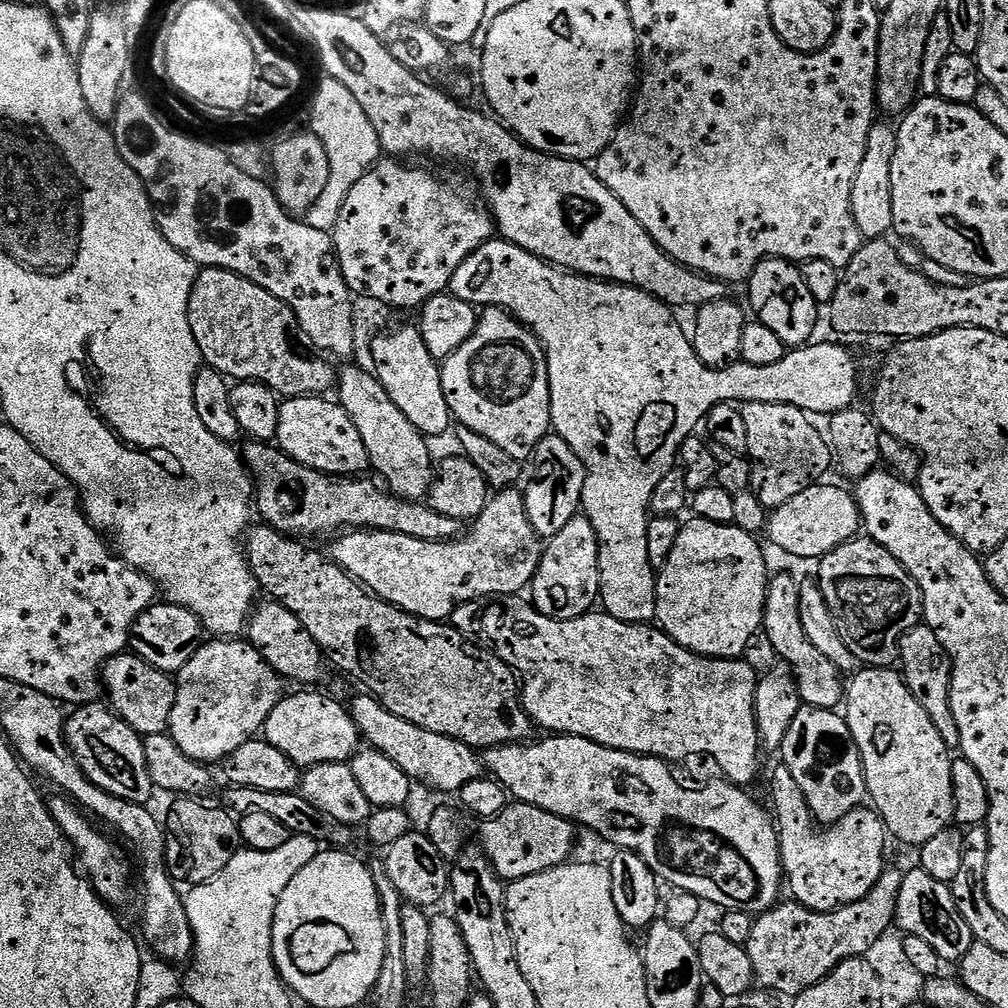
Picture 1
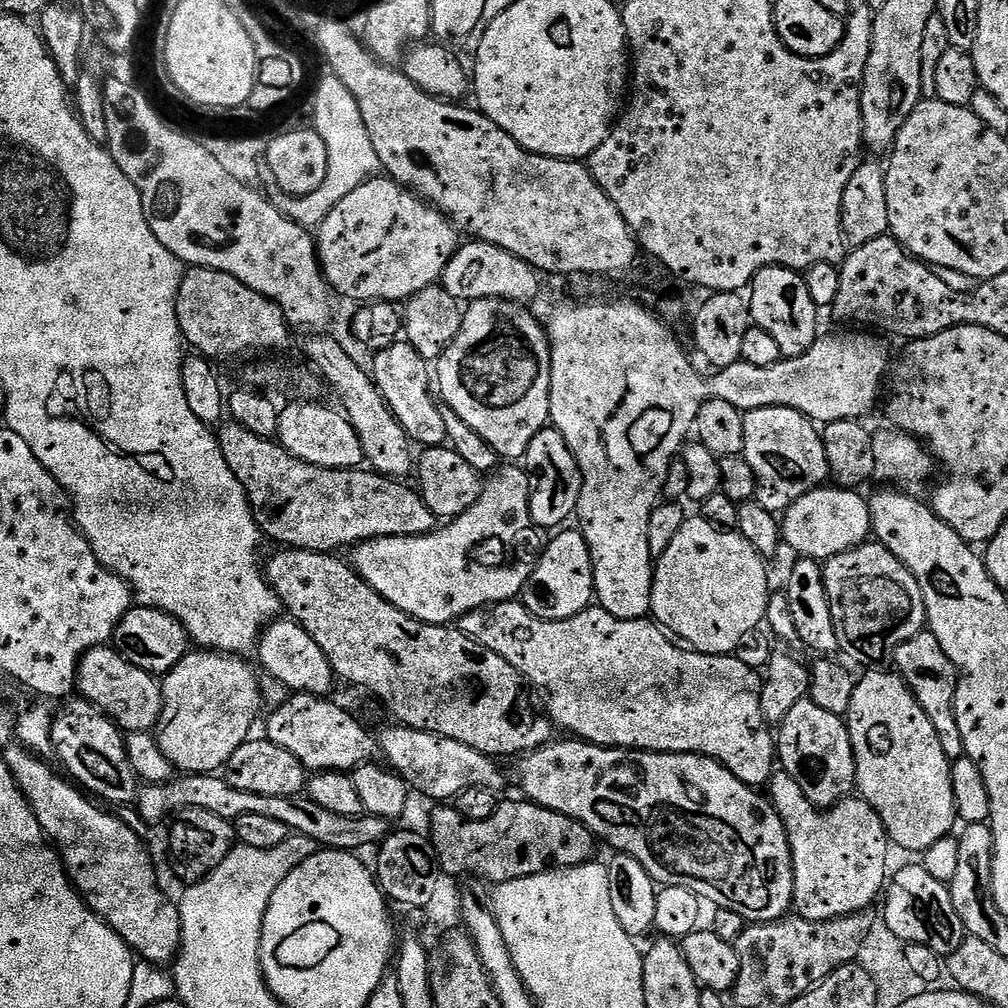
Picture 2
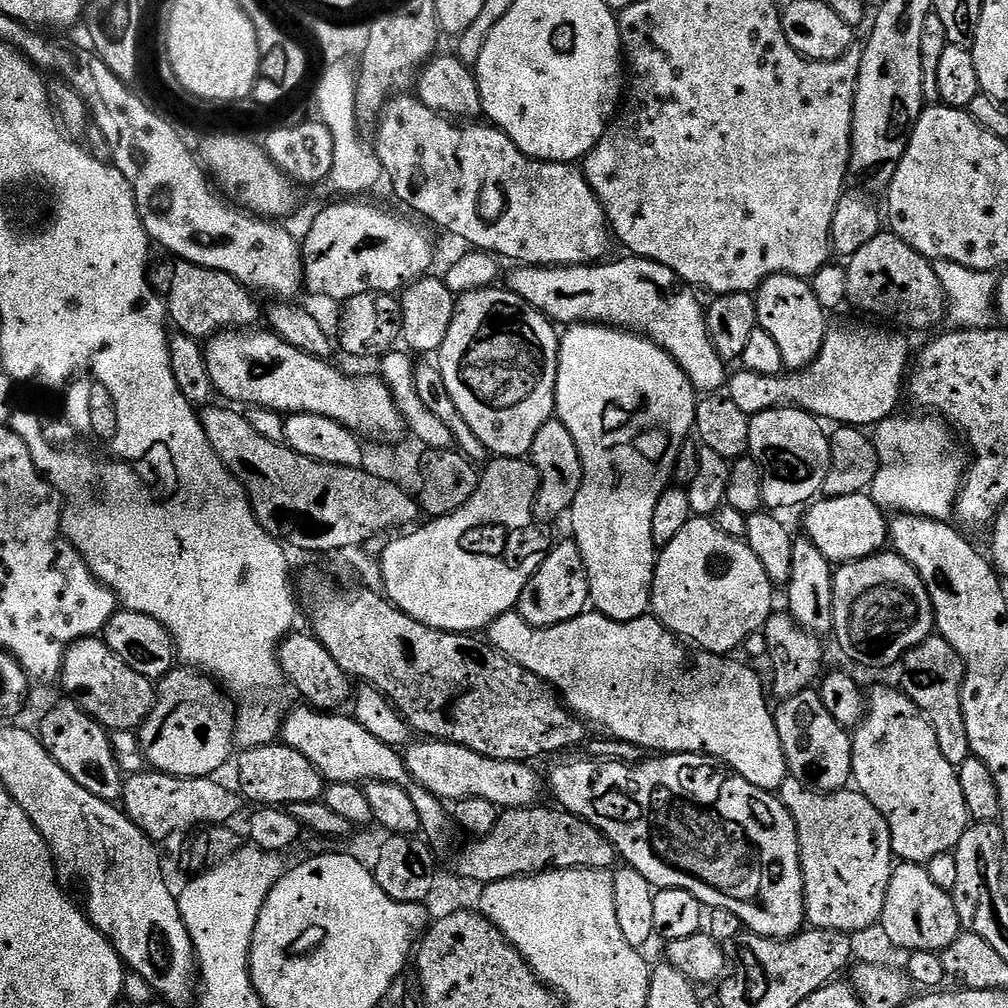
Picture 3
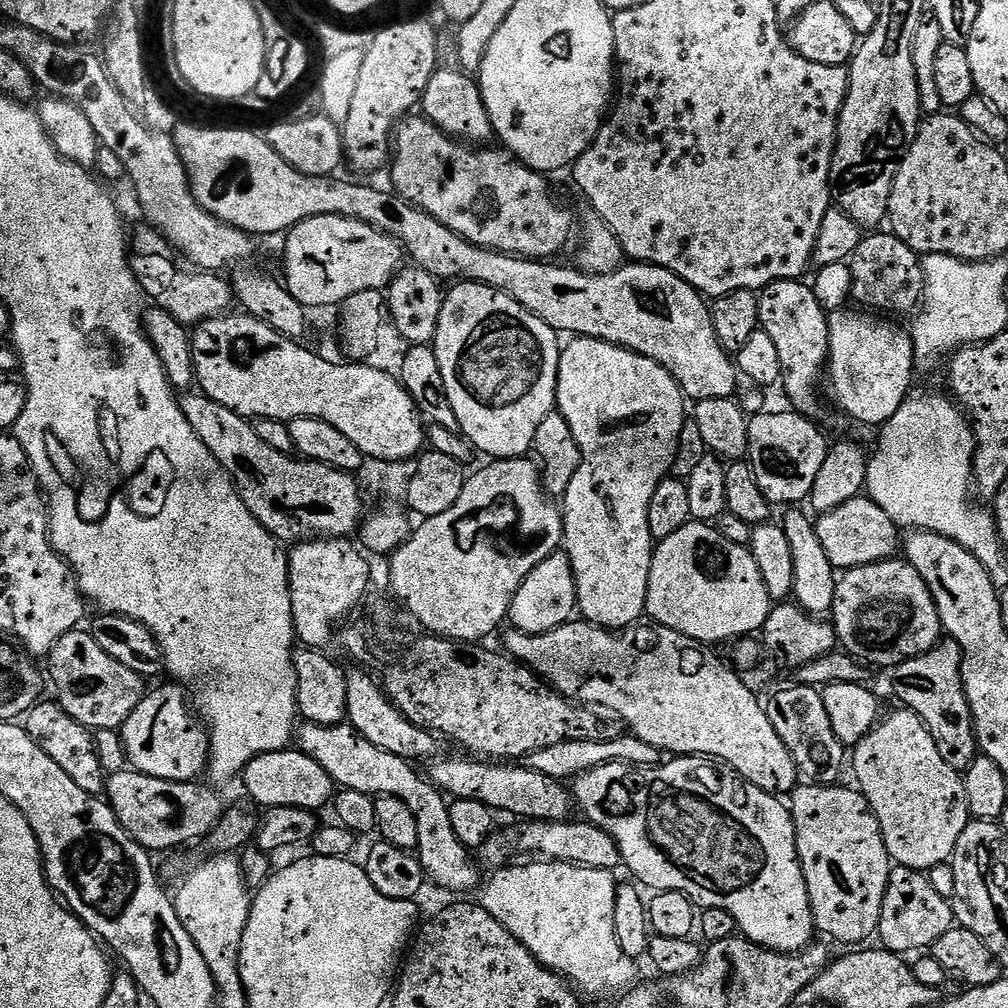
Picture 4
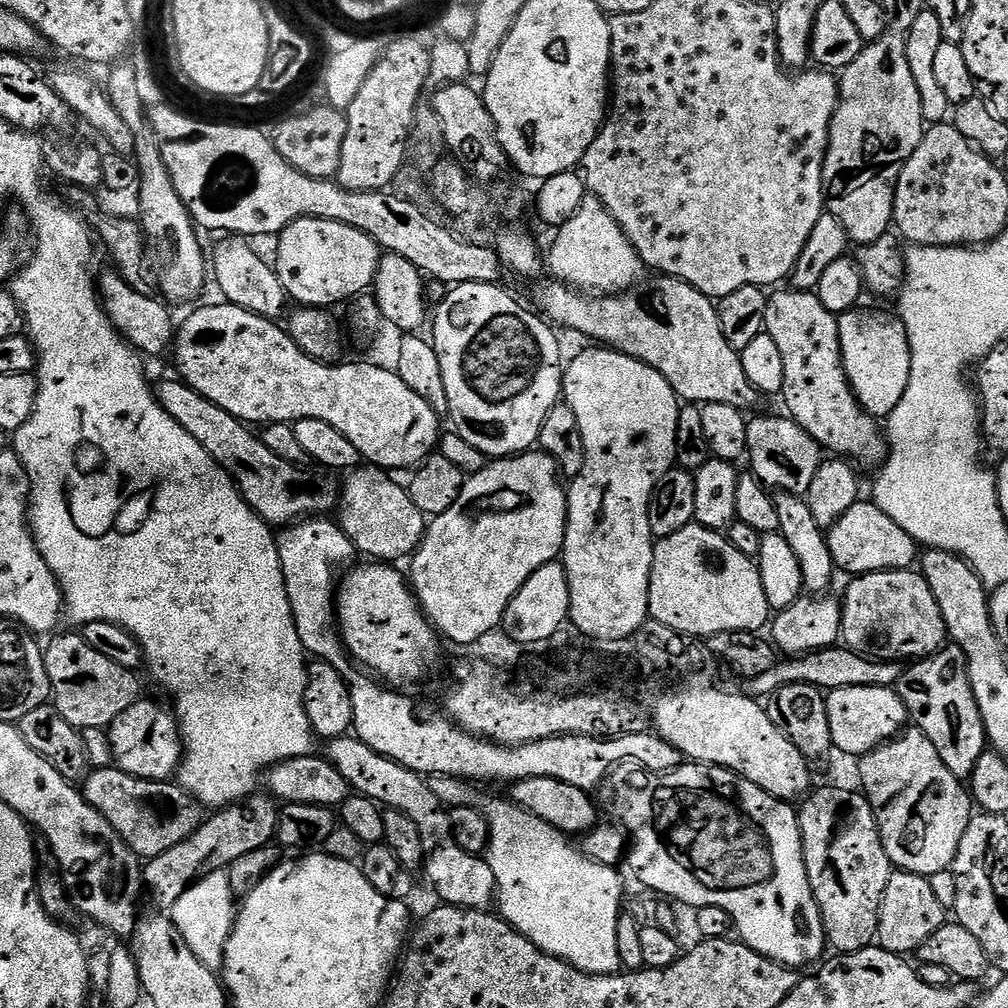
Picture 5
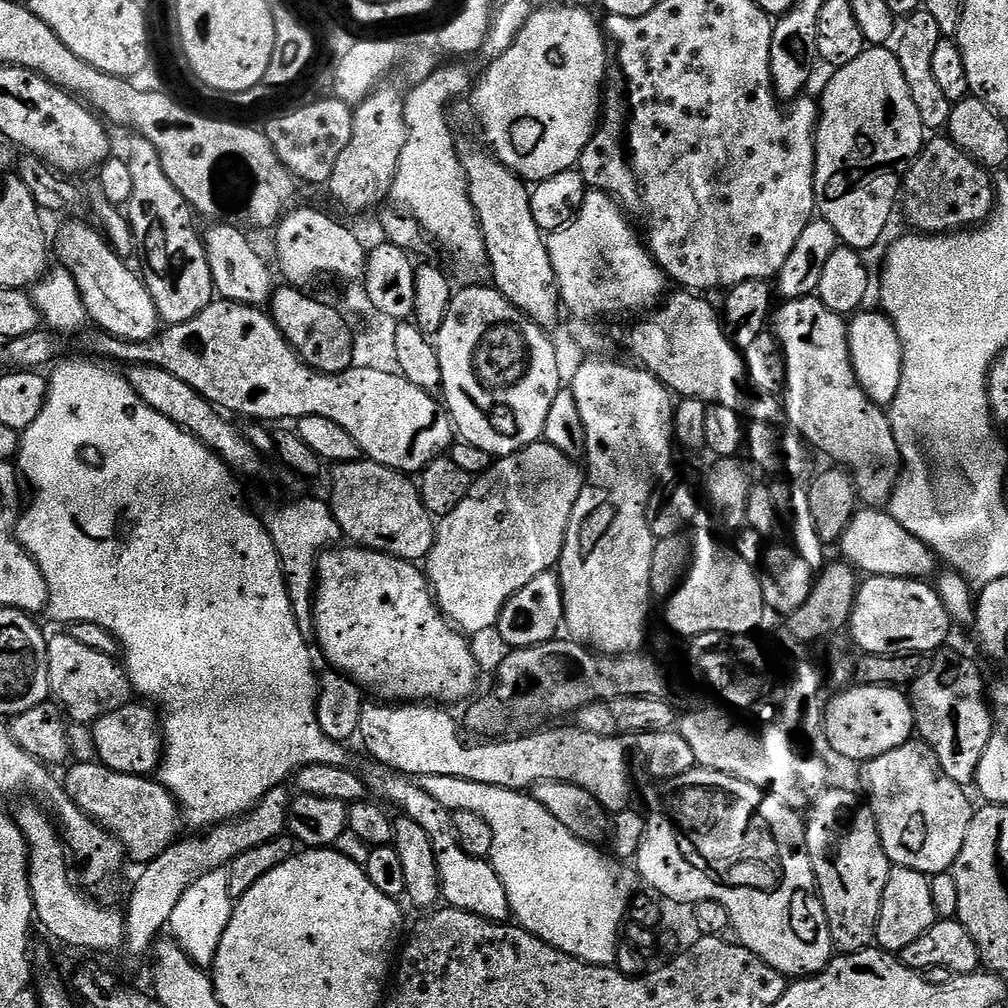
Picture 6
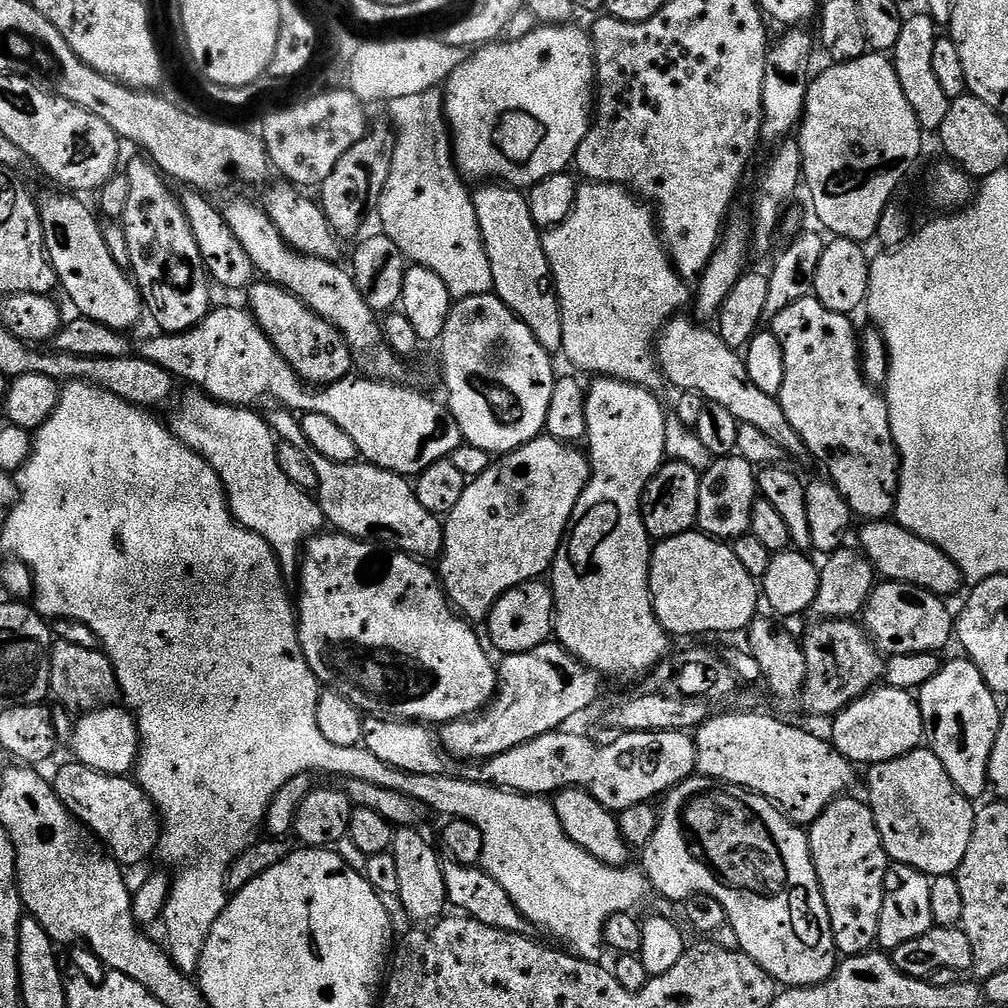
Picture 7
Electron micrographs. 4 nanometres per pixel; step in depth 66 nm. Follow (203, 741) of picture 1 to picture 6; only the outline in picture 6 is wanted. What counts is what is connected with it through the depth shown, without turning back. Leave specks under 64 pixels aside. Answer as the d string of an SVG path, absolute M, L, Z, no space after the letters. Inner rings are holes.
M130 702L97 720L91 729L96 760L110 770L131 776L151 777L159 769L162 759L162 724L157 713L147 703Z

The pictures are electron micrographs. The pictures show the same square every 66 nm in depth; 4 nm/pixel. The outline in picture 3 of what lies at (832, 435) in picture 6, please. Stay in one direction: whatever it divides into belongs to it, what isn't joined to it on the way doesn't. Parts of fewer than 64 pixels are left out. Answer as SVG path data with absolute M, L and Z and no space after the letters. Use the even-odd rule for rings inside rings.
M780 272L766 278L754 293L756 323L778 346L785 369L799 370L808 367L822 350L824 335L830 327L824 321L826 309L818 302L811 283L807 279Z

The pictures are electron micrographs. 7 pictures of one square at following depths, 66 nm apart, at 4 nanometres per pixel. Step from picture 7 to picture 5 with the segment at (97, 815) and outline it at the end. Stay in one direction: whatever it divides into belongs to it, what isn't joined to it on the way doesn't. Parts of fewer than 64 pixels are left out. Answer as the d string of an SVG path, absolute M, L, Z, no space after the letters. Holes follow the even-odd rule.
M115 766L89 771L82 781L82 791L141 858L166 854L170 846L190 838L206 819L205 809L179 783L134 778Z

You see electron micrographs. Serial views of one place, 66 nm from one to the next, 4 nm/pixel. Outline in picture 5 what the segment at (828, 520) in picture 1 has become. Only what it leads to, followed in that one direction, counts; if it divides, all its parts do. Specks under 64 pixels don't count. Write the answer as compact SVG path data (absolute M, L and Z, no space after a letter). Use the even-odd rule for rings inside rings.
M858 502L850 506L850 510L838 518L835 526L827 529L830 554L837 569L841 573L852 572L848 574L911 569L918 560L916 539L906 534L906 530L902 530L902 526L898 526L898 522L894 522L894 518L890 518L890 514L882 511L875 502L864 503Z

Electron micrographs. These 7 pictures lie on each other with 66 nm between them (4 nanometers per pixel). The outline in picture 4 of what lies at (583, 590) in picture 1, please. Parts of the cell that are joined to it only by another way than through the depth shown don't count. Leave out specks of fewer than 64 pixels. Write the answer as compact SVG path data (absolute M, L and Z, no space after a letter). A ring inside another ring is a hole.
M557 550L547 556L518 586L508 611L511 627L526 634L546 634L558 626L569 623L577 615L576 575L570 566L567 552Z

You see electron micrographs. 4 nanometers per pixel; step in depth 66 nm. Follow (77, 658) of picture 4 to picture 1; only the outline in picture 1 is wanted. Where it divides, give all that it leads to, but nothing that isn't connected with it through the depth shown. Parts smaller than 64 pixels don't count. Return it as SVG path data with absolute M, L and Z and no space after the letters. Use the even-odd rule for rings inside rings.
M121 654L104 663L102 688L112 711L122 717L139 736L168 732L168 723L176 697L176 681L169 673L150 666L141 656Z

